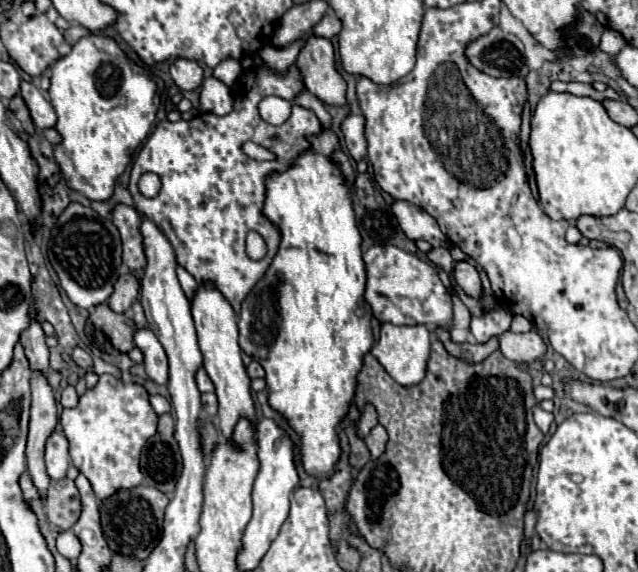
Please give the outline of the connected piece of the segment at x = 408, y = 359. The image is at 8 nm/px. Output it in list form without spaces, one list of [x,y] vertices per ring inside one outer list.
[[[383,323],[379,341],[373,345],[371,355],[383,365],[383,369],[401,385],[417,385],[425,377],[427,357],[429,357],[429,331],[425,325],[393,325]]]

